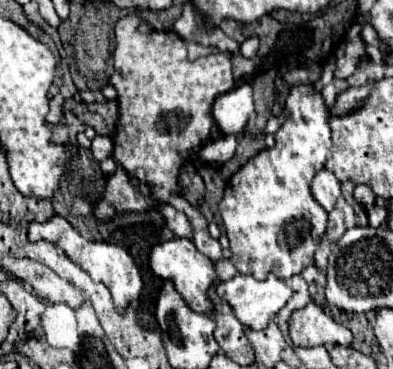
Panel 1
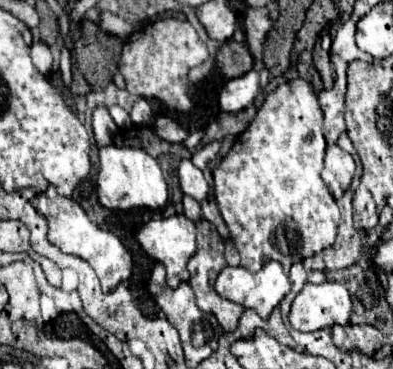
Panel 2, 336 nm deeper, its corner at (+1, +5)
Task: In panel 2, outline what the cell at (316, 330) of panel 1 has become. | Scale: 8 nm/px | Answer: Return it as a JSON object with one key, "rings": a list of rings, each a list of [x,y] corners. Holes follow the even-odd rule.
{"rings":[[[324,281],[320,285],[306,283],[304,289],[296,295],[292,309],[290,309],[290,325],[296,331],[318,331],[318,329],[330,329],[332,325],[346,325],[352,315],[352,299],[344,285]]]}

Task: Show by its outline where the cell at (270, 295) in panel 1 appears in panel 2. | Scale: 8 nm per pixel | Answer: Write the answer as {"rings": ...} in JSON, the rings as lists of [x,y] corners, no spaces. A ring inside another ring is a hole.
{"rings":[[[270,261],[258,273],[250,273],[244,267],[226,267],[218,275],[214,287],[216,287],[220,297],[230,299],[230,301],[234,301],[234,303],[238,303],[242,307],[254,309],[262,319],[266,319],[266,317],[270,317],[272,309],[278,307],[278,303],[290,291],[290,281],[288,281],[288,275],[282,271],[282,265],[278,265],[276,261]]]}

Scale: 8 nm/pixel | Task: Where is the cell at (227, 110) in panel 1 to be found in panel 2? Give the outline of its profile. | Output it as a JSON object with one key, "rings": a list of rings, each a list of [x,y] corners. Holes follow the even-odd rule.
{"rings":[[[250,69],[248,73],[244,73],[242,77],[230,79],[218,97],[220,109],[226,113],[238,113],[242,109],[246,109],[254,97],[260,93],[258,89],[258,71]]]}

